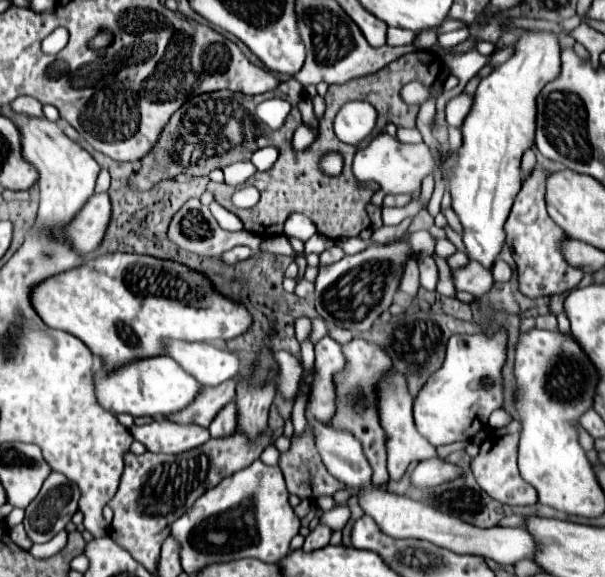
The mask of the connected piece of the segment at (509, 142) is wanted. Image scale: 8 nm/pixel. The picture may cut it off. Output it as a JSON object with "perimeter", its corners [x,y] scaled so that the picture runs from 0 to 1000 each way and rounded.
{"perimeter":[[[866,54],[846,85],[846,99],[790,147],[780,189],[764,213],[764,255],[740,307],[747,362],[764,390],[770,442],[803,466],[813,466],[836,425],[833,386],[863,317],[860,272],[883,251],[886,168],[926,123],[926,71],[912,54]]]}

